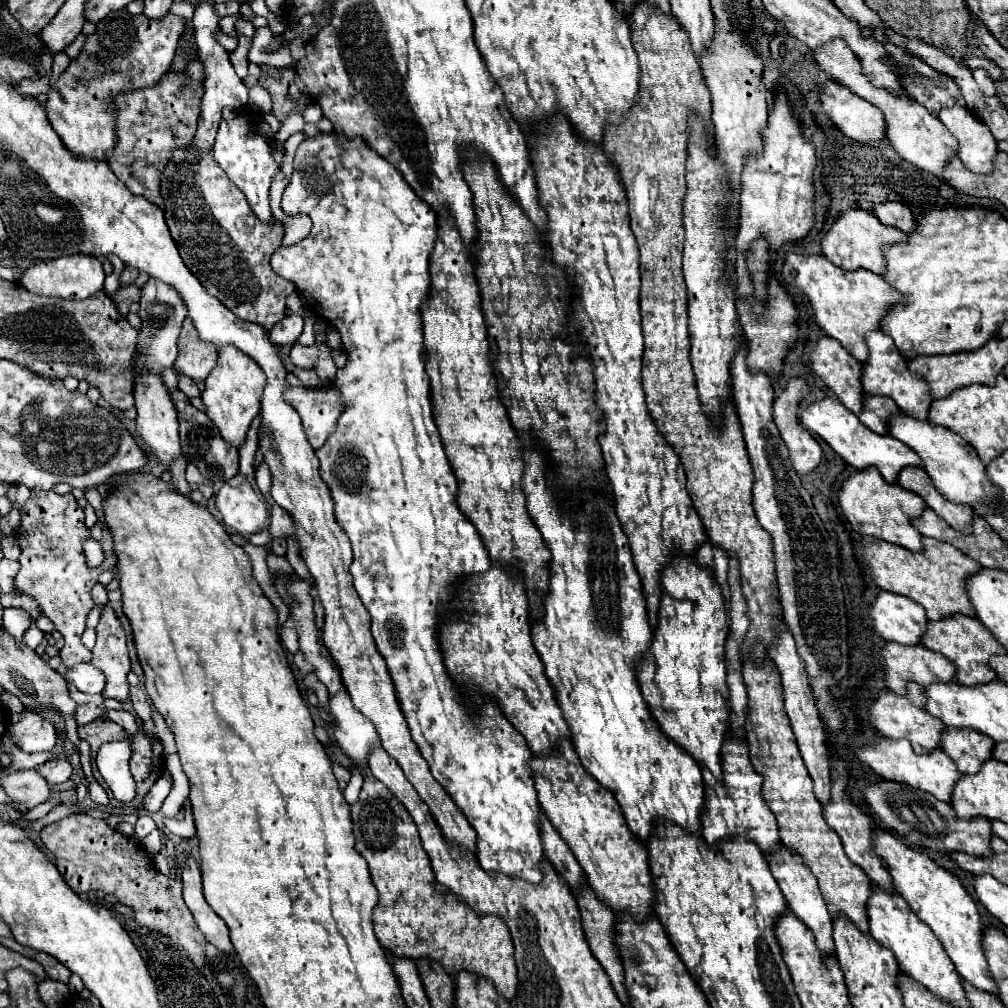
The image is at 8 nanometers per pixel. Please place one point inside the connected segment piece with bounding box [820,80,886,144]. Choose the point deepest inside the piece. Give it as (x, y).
(860, 120)

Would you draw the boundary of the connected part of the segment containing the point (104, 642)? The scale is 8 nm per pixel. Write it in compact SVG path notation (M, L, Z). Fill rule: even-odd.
M110 604L102 608L102 616L96 626L96 646L92 654L94 656L90 664L106 674L106 688L102 696L120 702L126 700L128 698L126 676L130 672L130 658L126 648L126 634Z

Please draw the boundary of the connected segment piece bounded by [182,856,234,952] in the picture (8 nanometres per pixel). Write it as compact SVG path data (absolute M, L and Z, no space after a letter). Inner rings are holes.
M188 856L182 864L182 892L184 892L184 902L190 908L196 926L204 934L204 938L214 944L218 950L232 952L232 942L228 936L228 926L224 920L208 906L204 894L202 894L202 878L200 878L200 868L192 856Z

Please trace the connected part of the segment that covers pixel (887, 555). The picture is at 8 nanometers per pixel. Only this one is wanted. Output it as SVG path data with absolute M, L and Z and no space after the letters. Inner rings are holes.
M922 538L922 540L924 540L922 554L914 554L902 546L888 542L870 542L870 544L864 542L864 558L872 568L872 576L876 584L882 590L912 598L914 602L924 606L928 620L942 620L954 614L964 614L974 618L976 612L968 600L964 582L968 580L968 576L982 570L982 566L976 560L964 556L952 544L934 538Z

